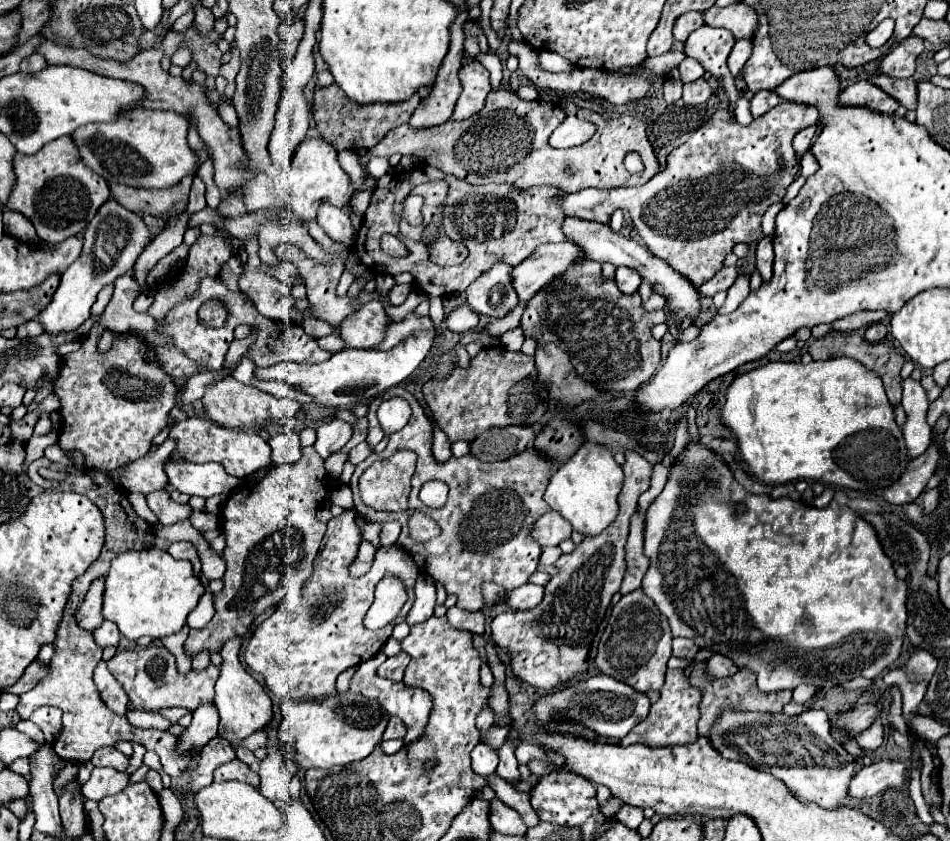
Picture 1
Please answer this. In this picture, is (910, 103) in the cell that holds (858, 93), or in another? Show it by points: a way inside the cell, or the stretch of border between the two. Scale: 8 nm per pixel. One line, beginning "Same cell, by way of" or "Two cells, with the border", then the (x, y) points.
Two cells, with the border (866, 77), (870, 83), (873, 83), (898, 101), (899, 105)

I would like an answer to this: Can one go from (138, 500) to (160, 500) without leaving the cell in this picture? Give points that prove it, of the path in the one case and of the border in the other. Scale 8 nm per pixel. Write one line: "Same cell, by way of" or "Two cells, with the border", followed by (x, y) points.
Two cells, with the border (146, 495), (146, 503), (148, 504), (150, 511), (152, 511), (152, 513), (154, 513), (154, 515), (158, 517), (159, 524)

